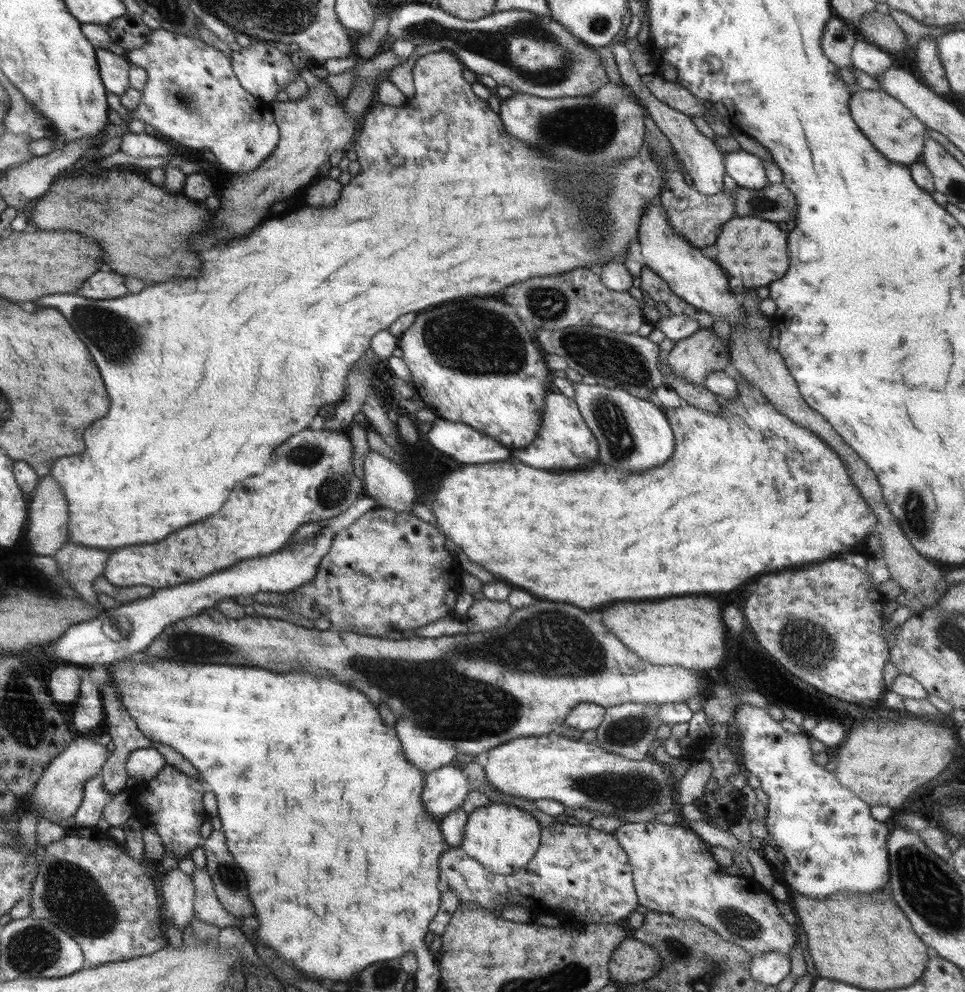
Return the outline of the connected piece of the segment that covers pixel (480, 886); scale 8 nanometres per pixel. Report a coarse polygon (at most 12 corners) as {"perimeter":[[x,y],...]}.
{"perimeter":[[542,827],[534,858],[494,874],[460,846],[438,861],[461,905],[520,904],[584,924],[639,906],[614,834]]}

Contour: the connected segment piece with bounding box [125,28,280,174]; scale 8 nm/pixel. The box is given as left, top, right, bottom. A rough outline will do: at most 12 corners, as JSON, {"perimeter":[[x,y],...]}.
{"perimeter":[[159,28],[131,121],[231,174],[280,144],[225,51]]}

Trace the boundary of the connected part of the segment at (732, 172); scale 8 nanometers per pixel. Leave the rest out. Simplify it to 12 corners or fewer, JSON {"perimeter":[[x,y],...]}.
{"perimeter":[[740,149],[725,154],[736,184],[760,190],[770,183],[762,159]]}

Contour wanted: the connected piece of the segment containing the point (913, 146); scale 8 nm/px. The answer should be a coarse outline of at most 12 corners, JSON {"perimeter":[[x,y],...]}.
{"perimeter":[[859,88],[855,124],[884,157],[907,167],[929,137],[897,98]]}

